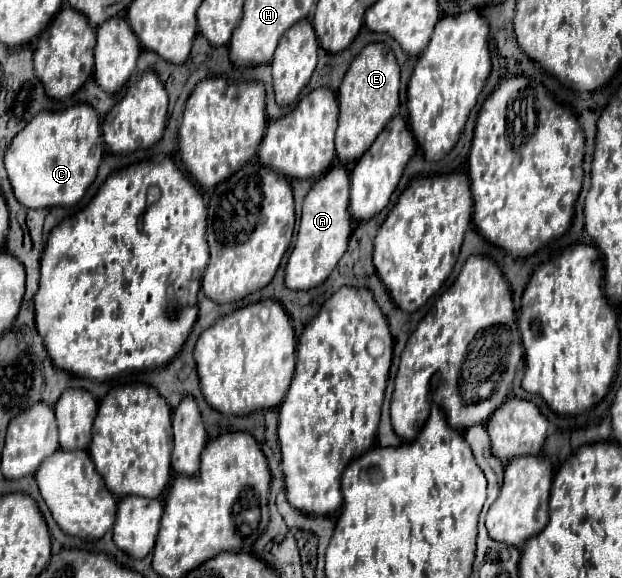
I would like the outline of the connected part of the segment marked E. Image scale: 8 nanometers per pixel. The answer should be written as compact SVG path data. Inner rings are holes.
M372 43L360 51L344 75L338 89L340 121L336 131L336 153L340 163L358 161L382 133L386 123L396 115L398 109L398 87L400 69L394 53L384 43Z

